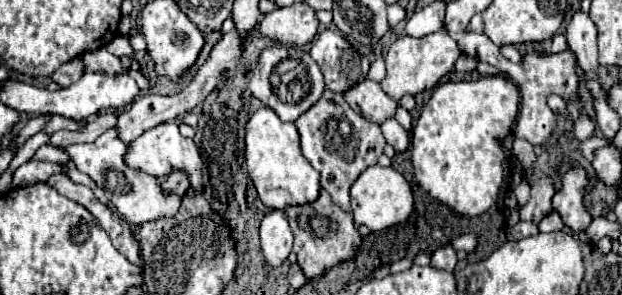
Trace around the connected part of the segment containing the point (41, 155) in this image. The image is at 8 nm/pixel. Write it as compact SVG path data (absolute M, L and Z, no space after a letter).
M42 145L36 153L34 153L34 159L38 161L54 161L54 163L70 163L70 157L66 157L66 151L58 149L58 147L50 147L50 145Z

